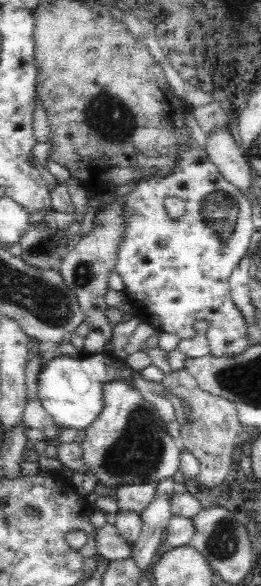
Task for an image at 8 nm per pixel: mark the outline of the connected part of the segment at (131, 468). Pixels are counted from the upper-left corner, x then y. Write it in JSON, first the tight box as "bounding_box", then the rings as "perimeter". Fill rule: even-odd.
{"bounding_box":[81,379,180,486],"perimeter":[[[113,379],[103,386],[103,404],[97,418],[86,426],[86,435],[81,442],[89,473],[105,486],[130,484],[156,484],[172,477],[179,468],[180,441],[167,431],[167,423],[157,408],[125,379]]]}

